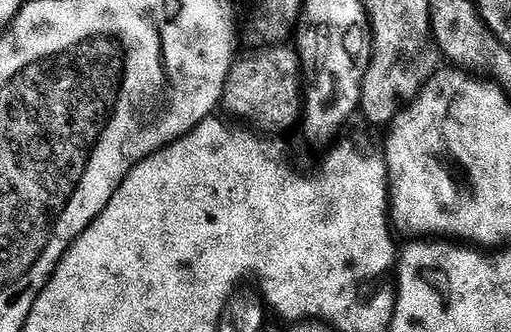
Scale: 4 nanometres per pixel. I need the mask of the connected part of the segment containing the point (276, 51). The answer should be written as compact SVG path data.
M268 45L258 54L233 64L224 85L221 104L233 118L250 122L257 130L284 131L299 124L304 113L304 86L299 55L290 45Z

